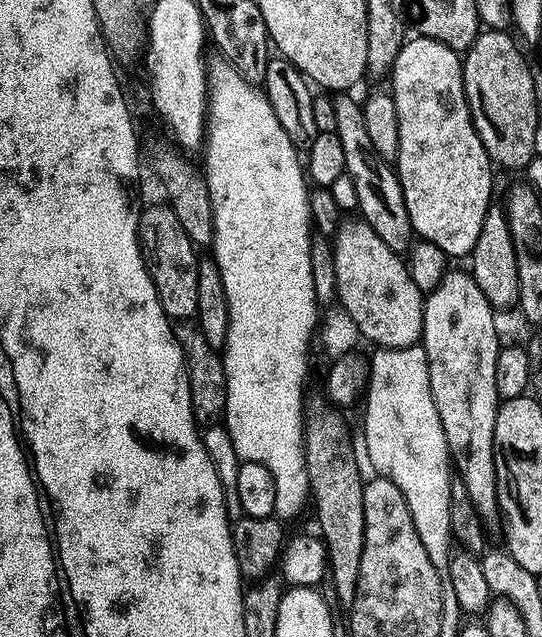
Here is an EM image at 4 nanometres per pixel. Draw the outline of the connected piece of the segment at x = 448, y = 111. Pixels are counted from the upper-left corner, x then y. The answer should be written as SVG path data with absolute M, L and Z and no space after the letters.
M420 34L414 37L414 40L413 37L406 39L391 69L391 95L399 114L399 154L395 161L395 171L414 233L420 239L439 246L446 257L468 257L479 238L483 218L491 207L489 199L493 196L495 168L475 130L473 115L469 112L461 73L462 57L437 40Z

